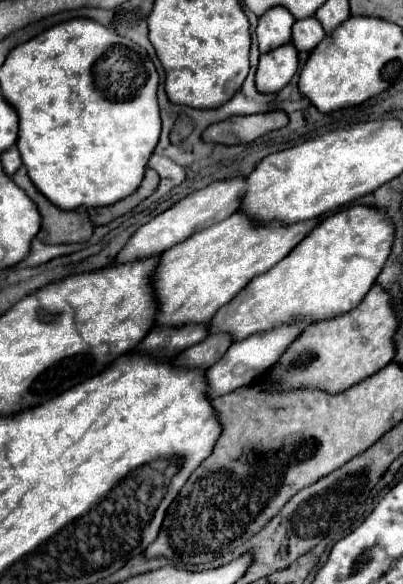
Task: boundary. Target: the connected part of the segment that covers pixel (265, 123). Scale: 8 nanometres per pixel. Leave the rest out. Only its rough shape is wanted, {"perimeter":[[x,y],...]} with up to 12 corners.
{"perimeter":[[285,111],[229,117],[203,141],[235,145],[289,123]]}

